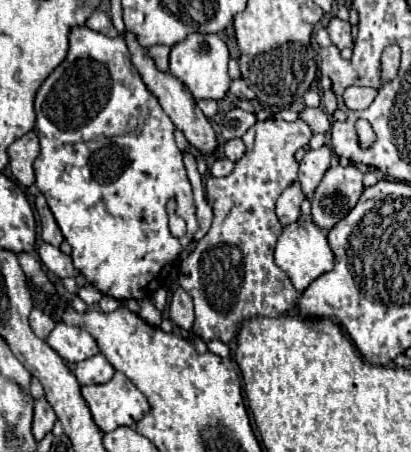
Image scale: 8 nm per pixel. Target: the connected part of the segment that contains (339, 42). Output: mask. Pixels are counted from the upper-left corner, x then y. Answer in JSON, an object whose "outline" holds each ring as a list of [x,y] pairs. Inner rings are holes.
{"outline":[[[331,18],[329,26],[329,36],[331,36],[331,42],[343,50],[343,48],[351,48],[353,46],[353,38],[351,38],[351,24],[349,22],[343,22],[339,18]]]}

